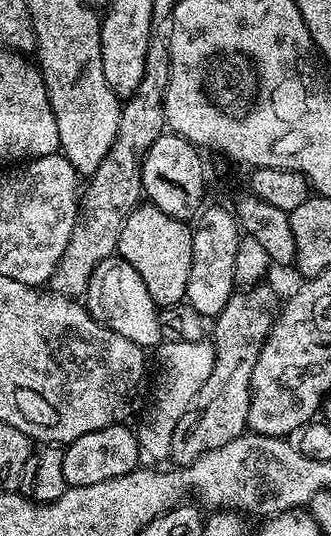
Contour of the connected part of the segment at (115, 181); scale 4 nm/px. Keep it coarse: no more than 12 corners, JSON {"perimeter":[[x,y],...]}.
{"perimeter":[[149,38],[107,158],[84,185],[48,287],[84,297],[142,203],[143,158],[167,132],[171,58]]}

